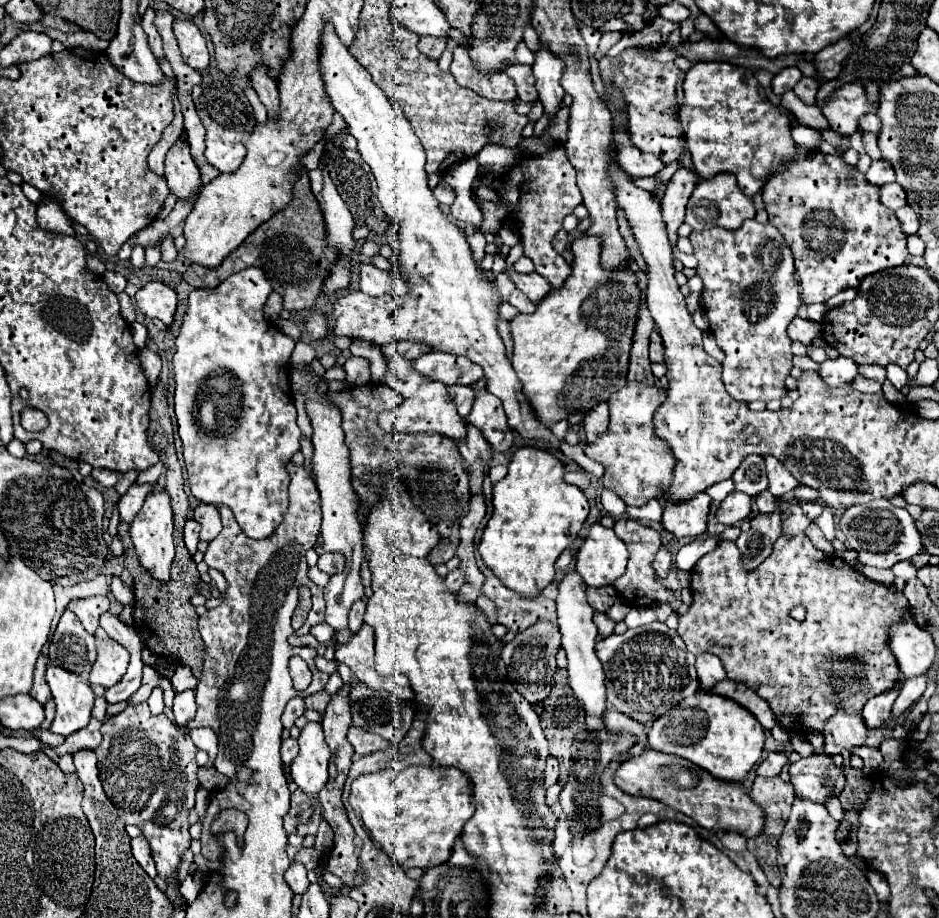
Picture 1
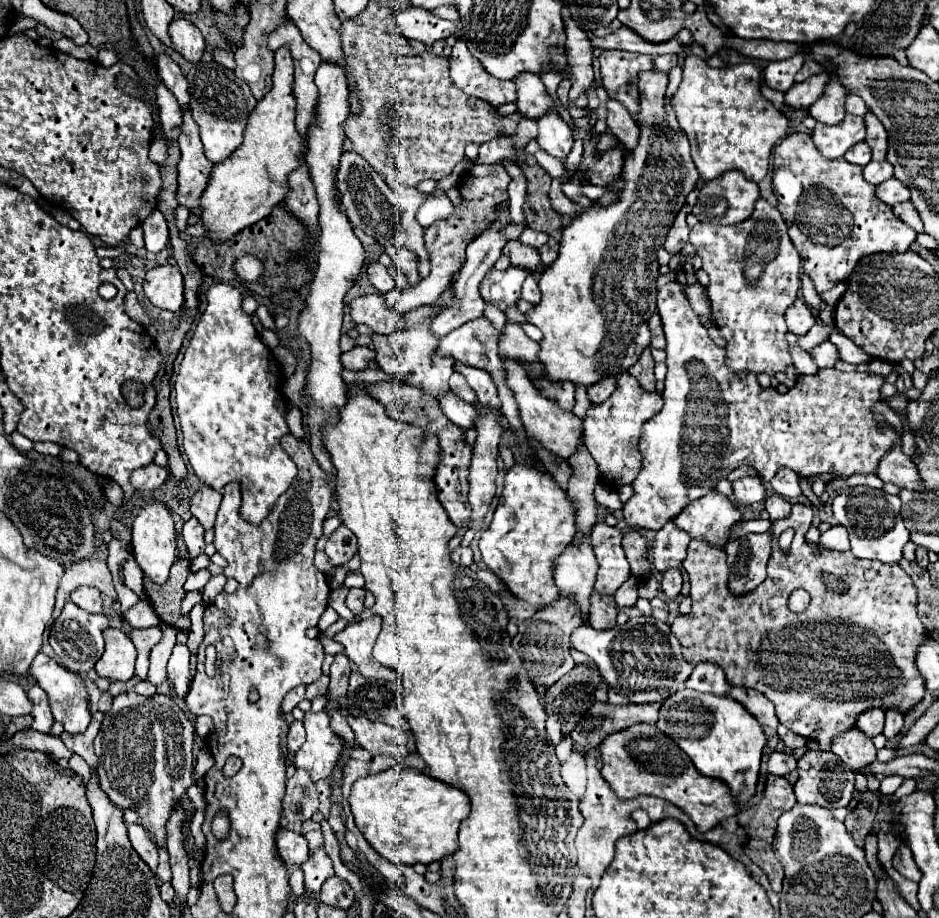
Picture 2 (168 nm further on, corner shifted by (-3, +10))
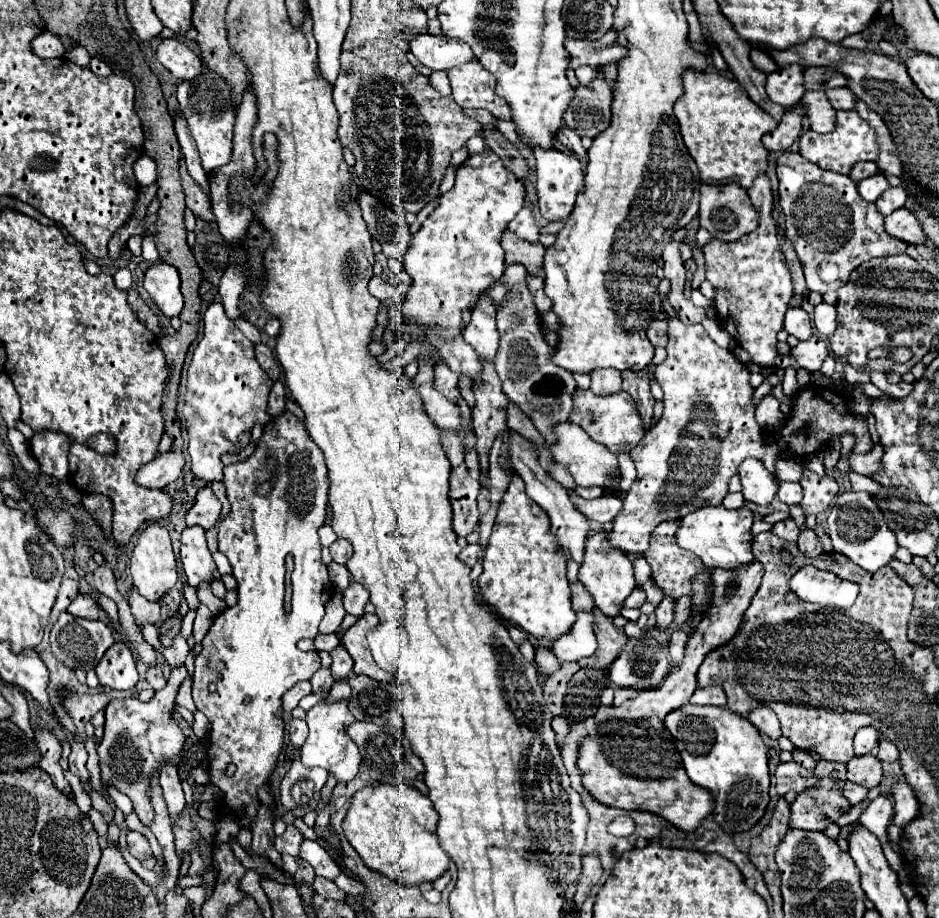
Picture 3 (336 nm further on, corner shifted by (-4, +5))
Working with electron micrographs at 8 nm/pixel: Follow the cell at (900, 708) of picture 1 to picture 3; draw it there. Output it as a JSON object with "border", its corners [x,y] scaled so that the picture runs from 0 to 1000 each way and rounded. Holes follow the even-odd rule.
{"border":[[[937,805],[933,827],[939,829],[939,831],[941,831],[941,829],[944,829],[944,831],[950,831],[950,829],[956,827],[956,818],[954,818],[954,814],[950,814],[950,809],[946,809],[944,805]]]}

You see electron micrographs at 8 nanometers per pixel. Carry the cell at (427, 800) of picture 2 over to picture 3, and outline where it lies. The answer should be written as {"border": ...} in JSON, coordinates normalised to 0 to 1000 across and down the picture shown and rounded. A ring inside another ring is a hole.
{"border":[[[394,855],[375,870],[364,897],[366,910],[388,942],[428,966],[443,966],[452,960],[464,960],[479,942],[477,929],[466,920],[466,888],[460,873],[439,857]]]}

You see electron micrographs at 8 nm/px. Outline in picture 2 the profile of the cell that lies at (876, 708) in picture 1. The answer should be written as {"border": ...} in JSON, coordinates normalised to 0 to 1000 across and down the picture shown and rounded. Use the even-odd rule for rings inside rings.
{"border":[[[925,771],[913,782],[913,791],[928,804],[940,797],[940,789],[942,789],[942,776],[938,771]]]}

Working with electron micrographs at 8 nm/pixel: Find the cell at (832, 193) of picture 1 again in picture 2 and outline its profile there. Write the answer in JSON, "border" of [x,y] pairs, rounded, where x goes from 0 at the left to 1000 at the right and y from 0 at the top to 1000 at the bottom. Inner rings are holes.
{"border":[[[840,146],[823,166],[823,209],[827,216],[827,227],[834,233],[840,257],[855,281],[857,298],[864,303],[870,320],[876,320],[891,312],[894,307],[902,307],[908,298],[908,292],[917,281],[934,277],[934,275],[964,275],[974,264],[977,253],[953,237],[949,224],[938,220],[932,214],[932,203],[921,198],[919,181],[904,179],[900,172],[883,174],[879,172],[870,159],[866,157],[864,146]]]}

